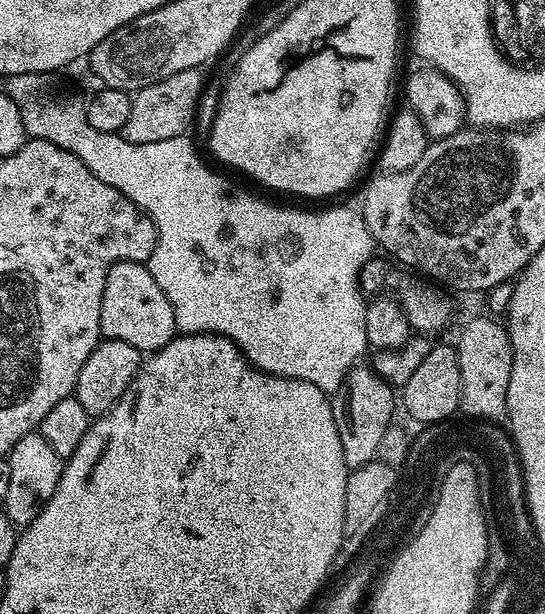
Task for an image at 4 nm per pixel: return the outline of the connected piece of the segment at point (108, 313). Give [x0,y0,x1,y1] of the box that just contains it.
[99,261,178,355]

